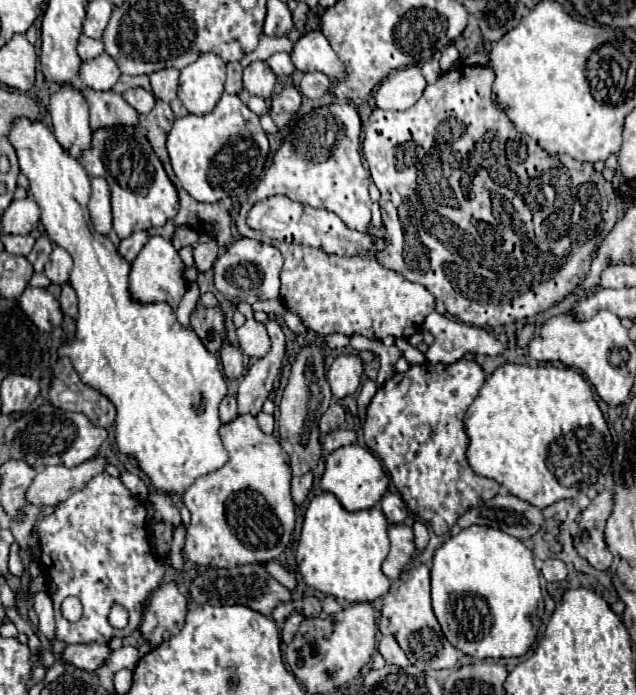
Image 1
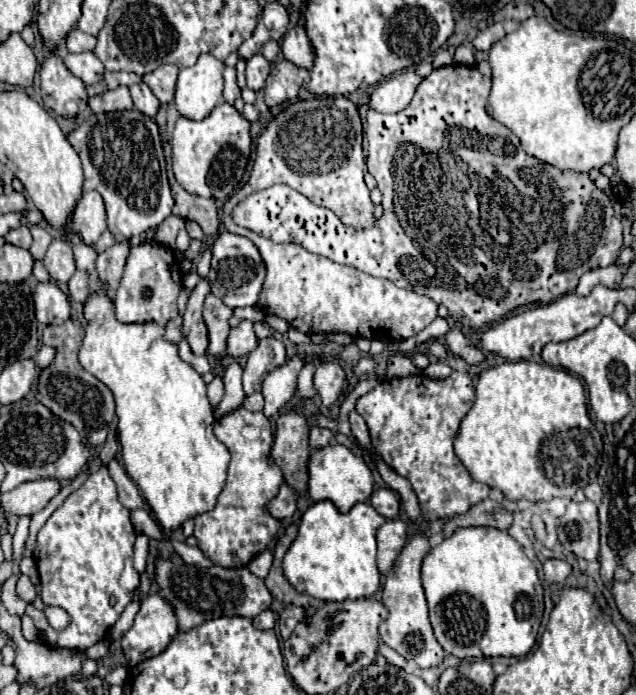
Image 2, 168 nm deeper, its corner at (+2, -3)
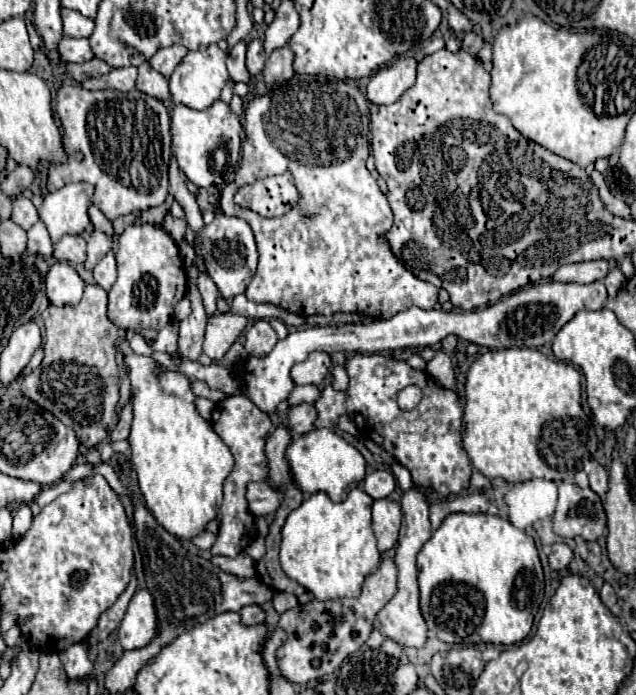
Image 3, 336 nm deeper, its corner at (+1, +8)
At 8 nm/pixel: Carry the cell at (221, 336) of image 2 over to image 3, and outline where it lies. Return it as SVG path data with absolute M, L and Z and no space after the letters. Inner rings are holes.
M191 265L191 267L187 269L187 277L197 285L199 293L201 293L201 299L203 299L203 305L205 305L207 315L213 315L213 313L217 311L215 301L217 301L217 297L219 297L215 283L207 277L207 273L201 273L201 271L197 269L197 265Z

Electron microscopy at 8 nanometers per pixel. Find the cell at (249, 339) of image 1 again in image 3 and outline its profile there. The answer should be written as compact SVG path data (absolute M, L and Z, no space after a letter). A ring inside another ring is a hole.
M233 313L211 315L207 321L203 353L207 353L213 361L221 361L227 349L239 339L245 327L247 319L243 315L233 315Z

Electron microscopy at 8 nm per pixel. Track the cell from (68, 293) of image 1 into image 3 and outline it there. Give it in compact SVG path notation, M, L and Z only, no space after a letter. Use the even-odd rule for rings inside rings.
M93 229L93 233L87 239L87 261L83 263L85 269L93 269L111 249L113 249L113 235L103 233L101 229Z

